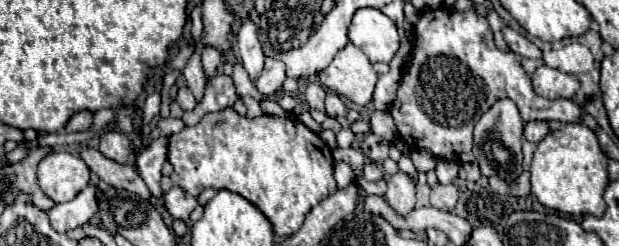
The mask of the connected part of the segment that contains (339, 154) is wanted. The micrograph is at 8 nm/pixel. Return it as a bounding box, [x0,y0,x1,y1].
[332,147,364,173]

